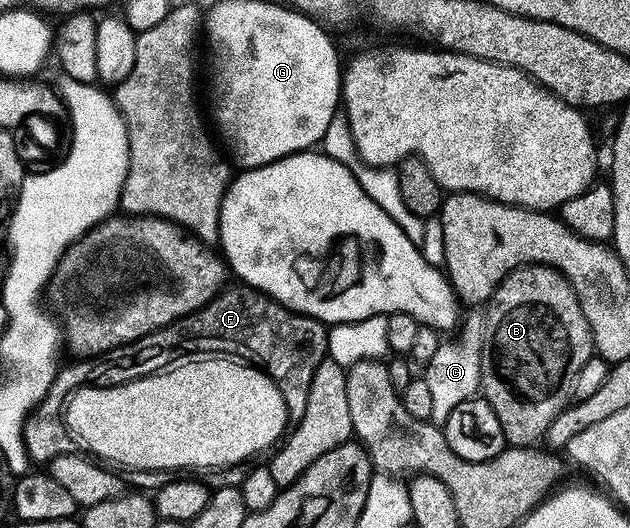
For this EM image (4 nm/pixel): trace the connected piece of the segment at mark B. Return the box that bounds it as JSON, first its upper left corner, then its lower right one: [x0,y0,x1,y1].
[480,264,594,448]

